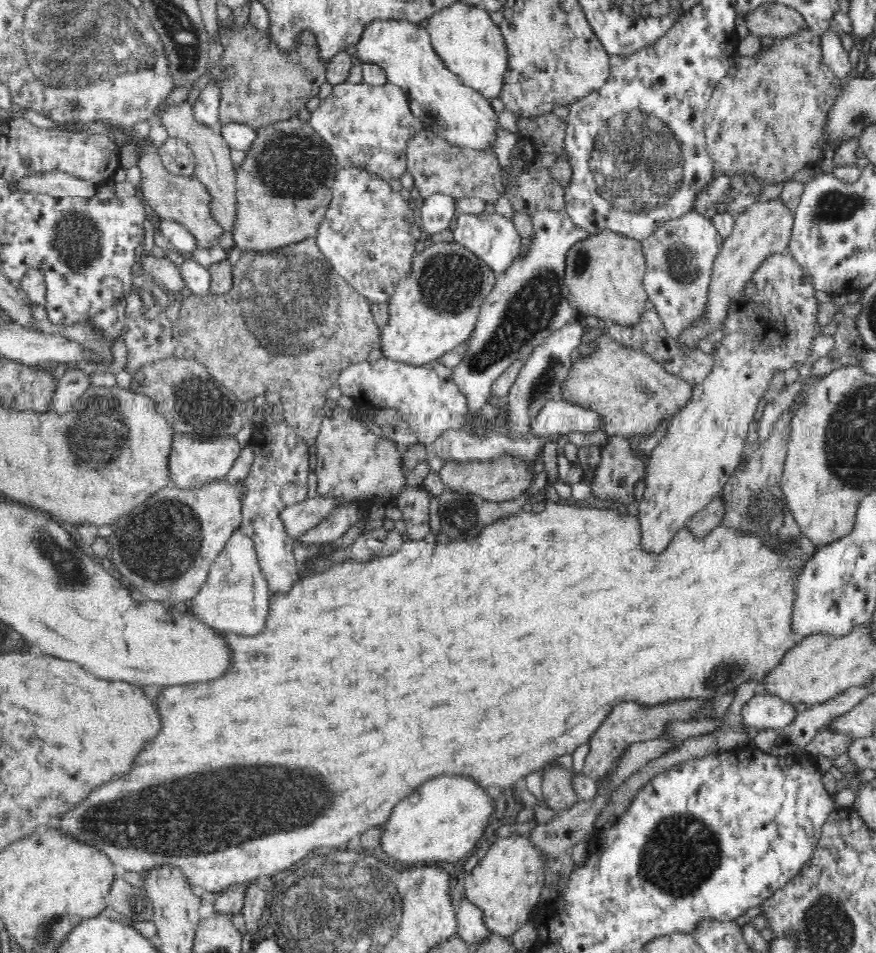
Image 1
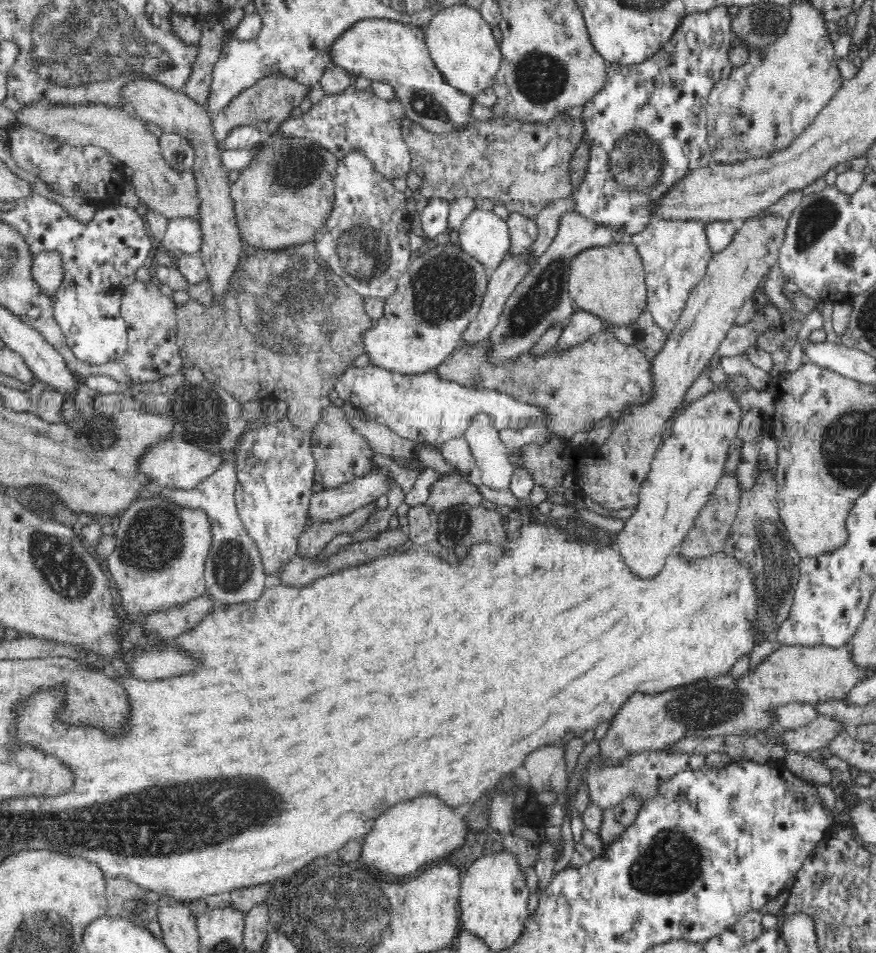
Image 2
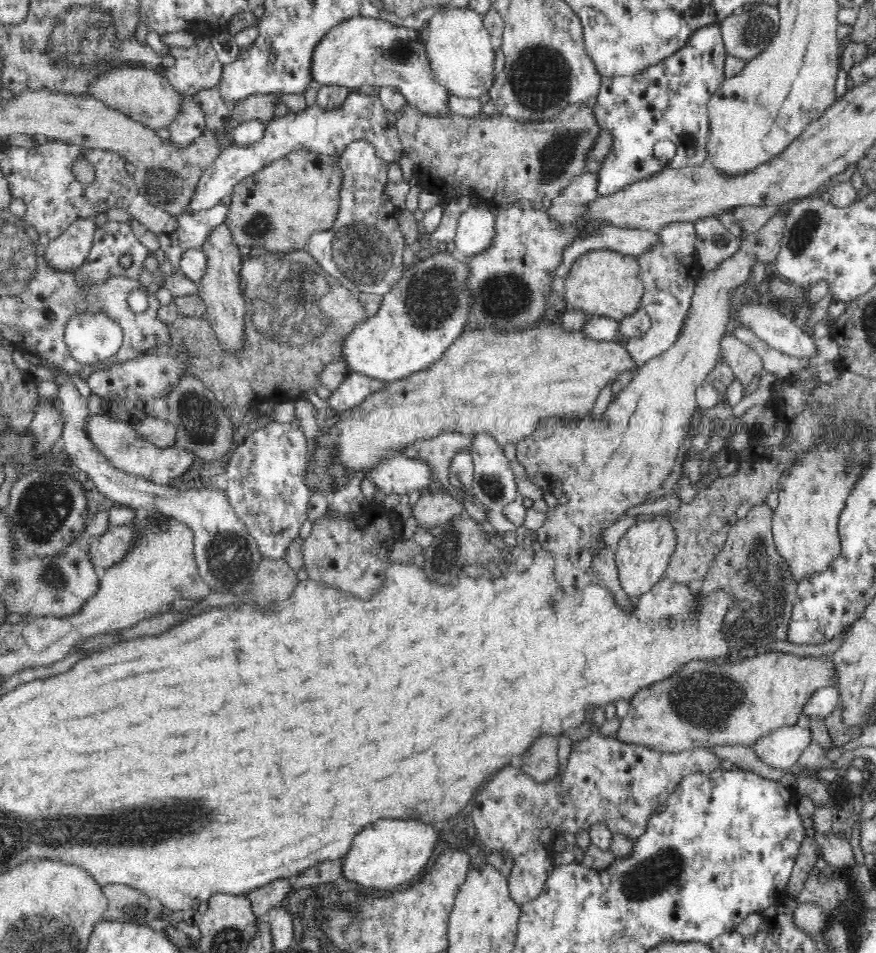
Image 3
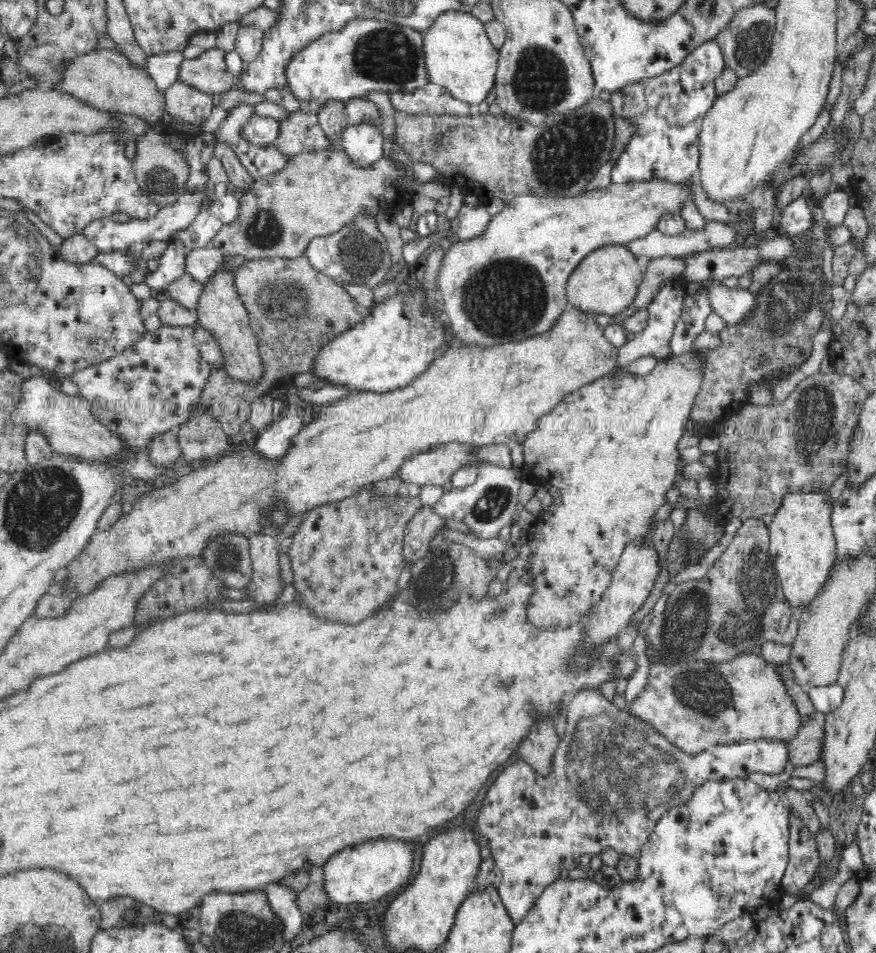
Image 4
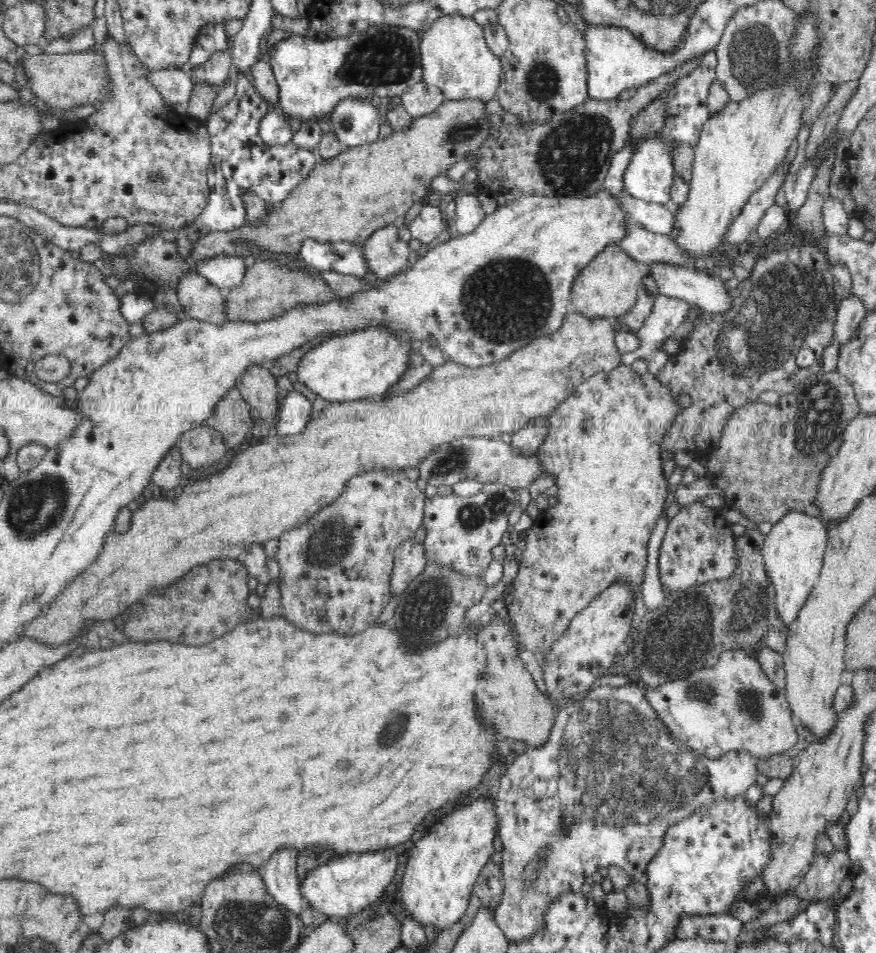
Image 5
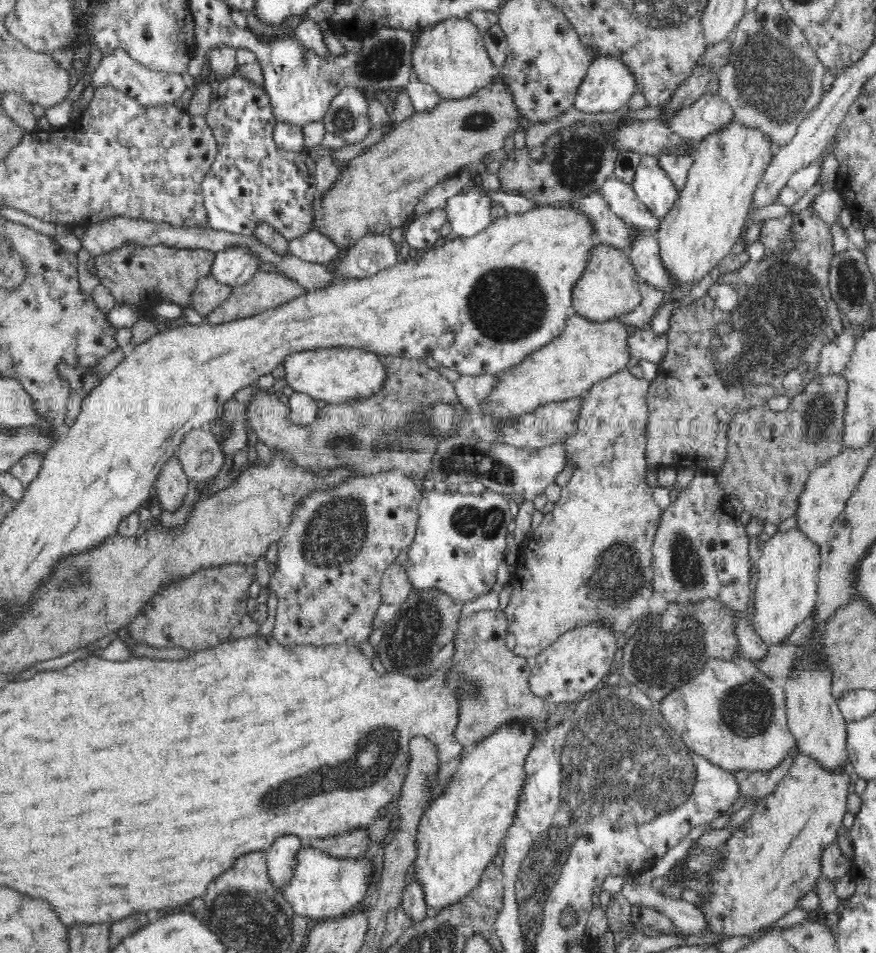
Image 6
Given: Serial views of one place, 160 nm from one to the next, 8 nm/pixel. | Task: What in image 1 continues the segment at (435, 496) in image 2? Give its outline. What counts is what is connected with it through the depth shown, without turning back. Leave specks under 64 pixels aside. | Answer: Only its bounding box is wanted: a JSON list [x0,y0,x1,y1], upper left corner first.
[438,458,532,504]

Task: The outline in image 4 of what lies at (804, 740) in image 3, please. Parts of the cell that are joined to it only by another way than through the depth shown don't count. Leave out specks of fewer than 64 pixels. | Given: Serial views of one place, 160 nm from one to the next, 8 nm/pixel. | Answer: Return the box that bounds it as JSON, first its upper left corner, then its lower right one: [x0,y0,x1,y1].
[476,691,788,926]

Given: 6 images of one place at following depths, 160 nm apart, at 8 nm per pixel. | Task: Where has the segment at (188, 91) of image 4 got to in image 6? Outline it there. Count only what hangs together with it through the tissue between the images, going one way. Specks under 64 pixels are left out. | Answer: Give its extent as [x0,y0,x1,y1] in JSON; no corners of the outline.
[89,49,187,106]

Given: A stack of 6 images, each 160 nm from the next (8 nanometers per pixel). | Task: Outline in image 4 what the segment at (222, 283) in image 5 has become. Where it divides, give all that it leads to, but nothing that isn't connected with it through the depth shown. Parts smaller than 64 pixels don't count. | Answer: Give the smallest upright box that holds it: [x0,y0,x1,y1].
[185,245,239,284]

